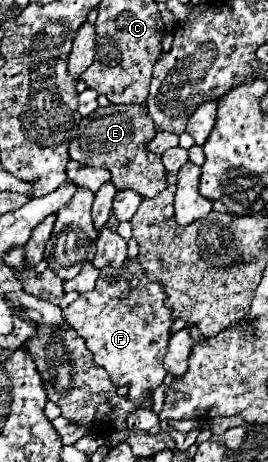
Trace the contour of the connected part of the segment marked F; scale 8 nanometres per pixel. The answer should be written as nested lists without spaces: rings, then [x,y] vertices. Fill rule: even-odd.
[[[128,259],[122,269],[104,267],[94,291],[82,293],[68,309],[64,319],[86,341],[94,361],[104,367],[114,385],[128,385],[128,399],[140,401],[164,381],[164,355],[170,339],[170,309],[164,305],[166,293],[160,283],[150,281],[140,263]]]

